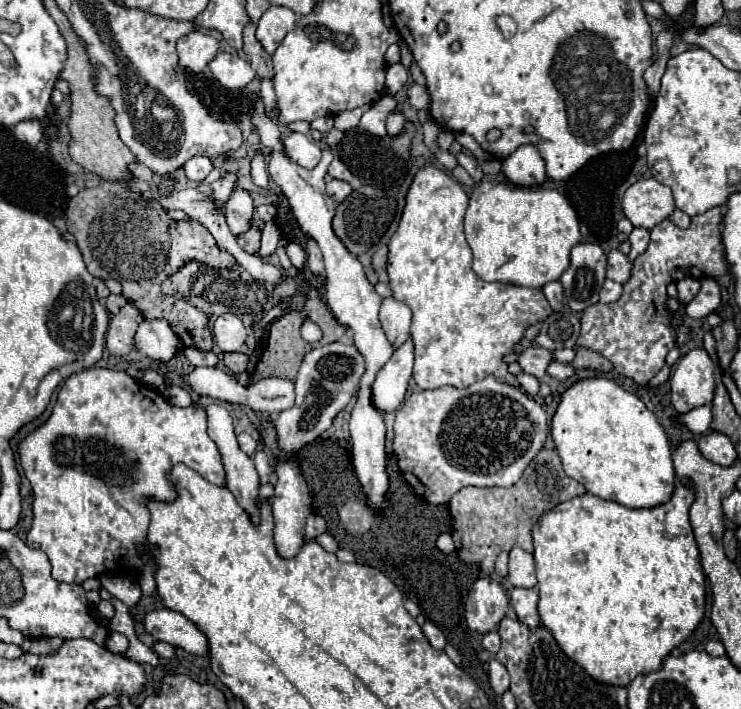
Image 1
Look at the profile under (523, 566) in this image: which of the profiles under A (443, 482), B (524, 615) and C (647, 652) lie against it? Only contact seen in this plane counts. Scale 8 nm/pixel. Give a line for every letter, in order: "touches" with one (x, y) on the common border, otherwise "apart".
A: apart
B: touches (523, 587)
C: touches (535, 569)

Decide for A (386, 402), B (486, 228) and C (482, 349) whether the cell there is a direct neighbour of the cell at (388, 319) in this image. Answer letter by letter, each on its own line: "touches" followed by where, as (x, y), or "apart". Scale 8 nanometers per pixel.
A: touches (401, 344)
B: apart
C: touches (410, 310)

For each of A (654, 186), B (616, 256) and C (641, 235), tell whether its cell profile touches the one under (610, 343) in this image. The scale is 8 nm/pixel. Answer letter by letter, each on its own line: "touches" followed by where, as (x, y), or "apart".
A: touches (659, 222)
B: touches (630, 275)
C: touches (646, 247)

